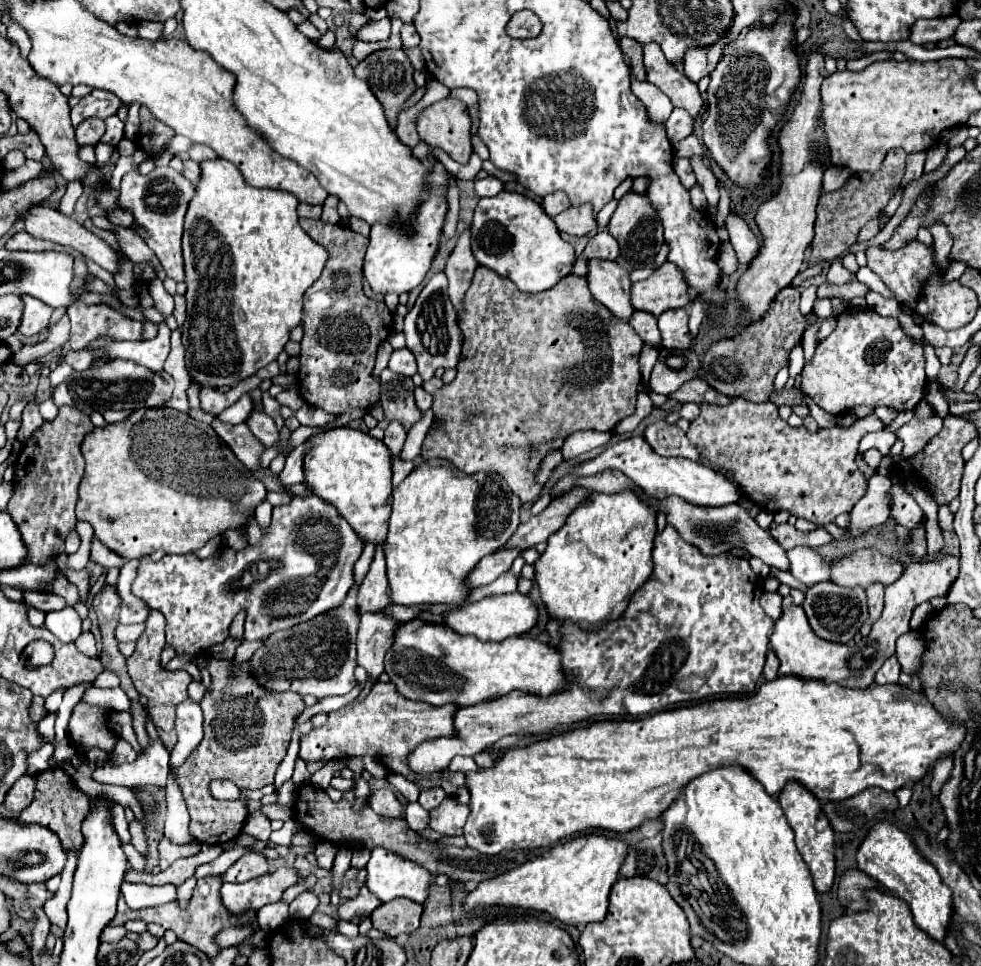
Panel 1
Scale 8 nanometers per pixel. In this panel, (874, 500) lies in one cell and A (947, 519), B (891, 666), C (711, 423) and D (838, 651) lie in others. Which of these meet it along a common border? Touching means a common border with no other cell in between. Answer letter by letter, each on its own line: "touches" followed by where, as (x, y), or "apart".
A: apart
B: apart
C: touches (858, 500)
D: apart

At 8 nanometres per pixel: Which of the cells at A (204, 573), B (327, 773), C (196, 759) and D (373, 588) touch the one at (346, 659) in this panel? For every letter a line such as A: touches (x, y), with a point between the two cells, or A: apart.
A: touches (314, 616)
B: apart
C: touches (268, 690)
D: touches (357, 601)

